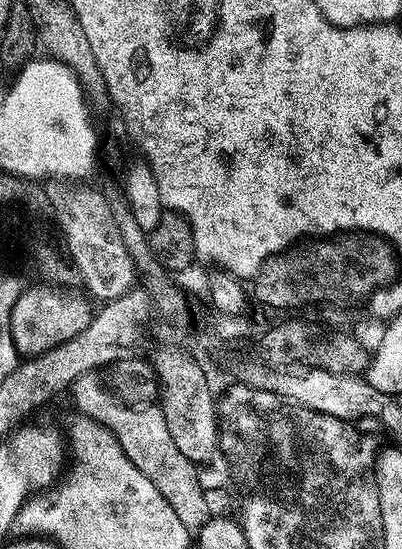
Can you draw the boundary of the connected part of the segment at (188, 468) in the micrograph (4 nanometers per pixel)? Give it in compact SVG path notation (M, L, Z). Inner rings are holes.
M99 372L84 373L74 386L74 392L80 396L80 409L89 421L97 421L113 433L130 463L134 463L158 491L162 491L162 499L170 503L174 515L182 519L182 523L190 531L199 530L200 526L208 520L210 514L204 498L205 486L200 485L197 466L182 451L178 451L177 444L170 436L170 427L166 427L166 415L159 407L132 408L120 401L107 388L100 389Z

